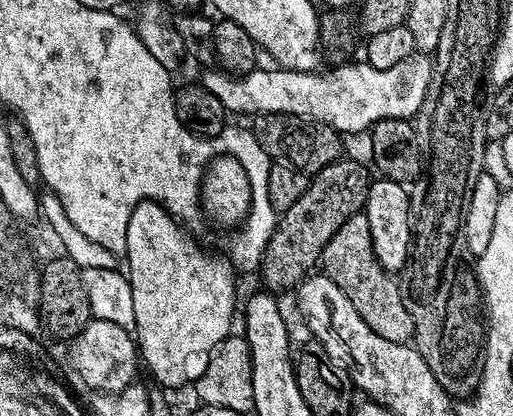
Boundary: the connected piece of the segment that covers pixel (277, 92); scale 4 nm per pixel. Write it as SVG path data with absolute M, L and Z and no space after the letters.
M417 52L411 58L394 64L394 68L374 68L366 60L345 61L330 74L325 72L300 73L297 70L257 68L249 74L225 74L219 68L203 71L202 85L210 96L222 100L225 111L232 114L289 114L307 122L331 126L341 135L371 131L372 125L383 118L417 117L426 100L427 90L434 79L432 62L427 53Z

